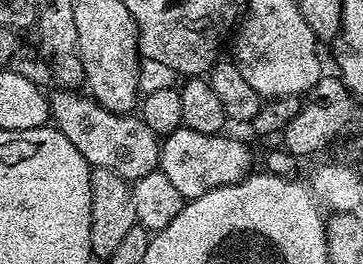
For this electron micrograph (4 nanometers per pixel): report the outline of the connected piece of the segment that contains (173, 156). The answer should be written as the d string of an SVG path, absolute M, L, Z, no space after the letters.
M183 127L175 129L163 138L160 146L159 172L164 173L170 183L174 183L184 199L201 197L206 195L206 191L243 181L254 169L252 153L242 142L228 136L190 131Z

